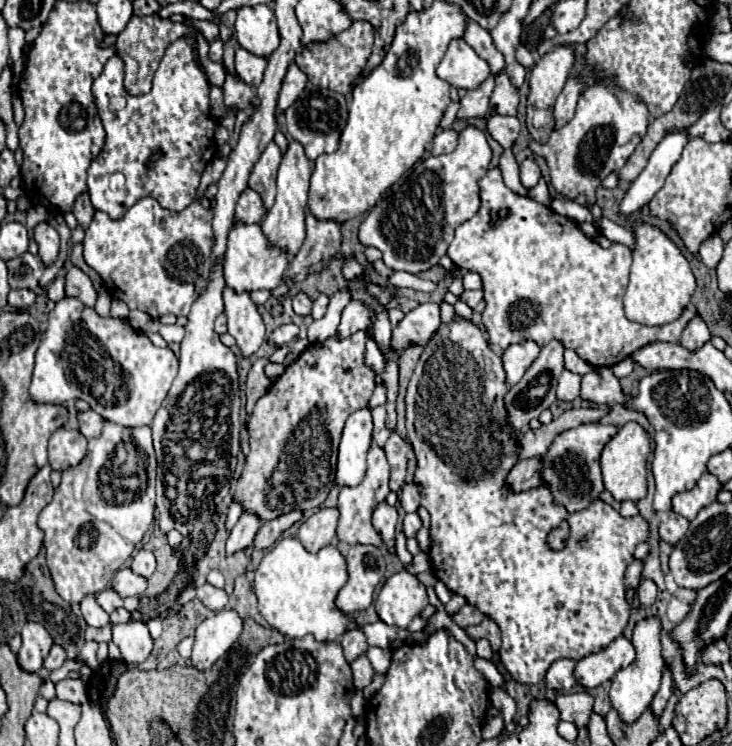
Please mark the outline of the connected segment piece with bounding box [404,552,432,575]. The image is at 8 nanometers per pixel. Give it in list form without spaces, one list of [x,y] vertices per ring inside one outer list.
[[[420,552],[418,555],[413,557],[413,561],[409,565],[405,565],[404,568],[412,574],[419,574],[424,571],[431,569],[432,564],[430,563],[428,554]]]

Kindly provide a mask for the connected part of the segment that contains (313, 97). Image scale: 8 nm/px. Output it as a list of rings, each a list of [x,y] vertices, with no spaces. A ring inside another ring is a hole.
[[[306,85],[306,89],[300,93],[298,101],[290,109],[286,109],[286,121],[288,121],[288,133],[294,141],[302,143],[306,157],[314,161],[322,153],[334,153],[340,143],[342,129],[348,121],[348,109],[344,95],[330,91],[330,89],[318,89],[316,85]]]

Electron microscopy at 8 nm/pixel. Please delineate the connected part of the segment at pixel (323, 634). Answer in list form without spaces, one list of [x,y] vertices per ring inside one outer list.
[[[296,537],[280,539],[272,547],[272,551],[266,553],[260,567],[256,569],[258,609],[262,617],[270,623],[270,627],[280,631],[282,635],[292,639],[314,635],[318,641],[324,643],[338,641],[350,629],[360,629],[366,635],[368,645],[390,649],[390,643],[402,645],[412,631],[424,631],[428,627],[428,619],[420,615],[414,617],[408,629],[390,629],[390,625],[382,621],[372,625],[358,625],[350,615],[340,611],[334,603],[338,591],[346,581],[348,581],[346,559],[336,547],[328,545],[320,549],[316,555],[312,555],[302,547],[302,543]]]

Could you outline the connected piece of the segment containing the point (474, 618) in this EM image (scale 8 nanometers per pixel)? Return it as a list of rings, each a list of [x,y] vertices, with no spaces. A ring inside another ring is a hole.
[[[464,605],[452,619],[454,619],[456,625],[468,627],[468,625],[478,625],[478,623],[482,623],[482,621],[486,619],[486,615],[484,615],[482,611],[478,611],[478,609],[474,609],[472,605]]]

